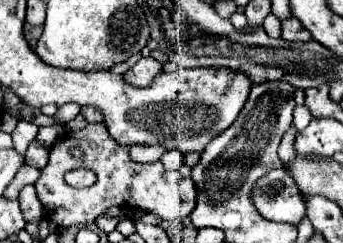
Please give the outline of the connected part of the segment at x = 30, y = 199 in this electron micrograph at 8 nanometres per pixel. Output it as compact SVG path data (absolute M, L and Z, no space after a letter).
M22 188L20 196L18 196L18 202L20 202L20 208L22 208L22 214L24 214L26 222L36 222L38 224L44 218L44 208L42 208L34 188Z

